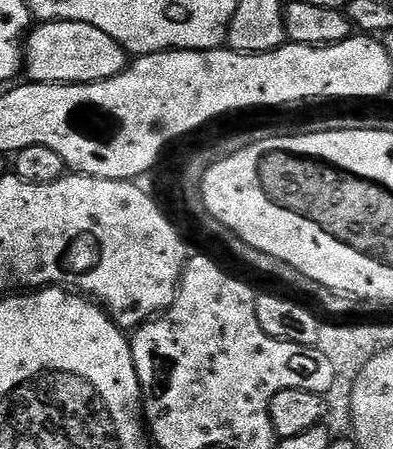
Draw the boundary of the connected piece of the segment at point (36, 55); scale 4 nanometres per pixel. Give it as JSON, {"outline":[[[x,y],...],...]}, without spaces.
{"outline":[[[50,20],[38,23],[32,29],[27,40],[27,63],[23,72],[34,84],[101,84],[107,78],[115,78],[124,72],[126,67],[125,48],[119,42],[115,42],[111,34],[103,34],[103,30],[97,29],[96,26],[87,26],[87,22]]]}

